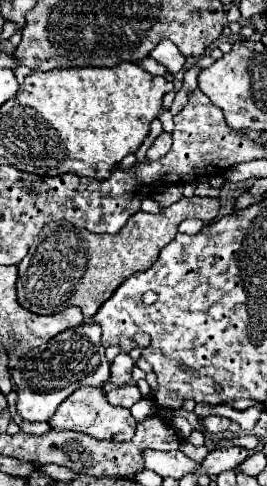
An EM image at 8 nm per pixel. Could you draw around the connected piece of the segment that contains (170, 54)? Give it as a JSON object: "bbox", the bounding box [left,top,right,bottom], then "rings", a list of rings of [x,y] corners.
{"bbox":[149,39,187,75],"rings":[[[161,39],[161,43],[149,53],[149,57],[159,61],[161,65],[165,65],[173,75],[181,73],[185,69],[185,63],[187,63],[187,59],[179,53],[177,45],[169,43],[169,39]]]}

